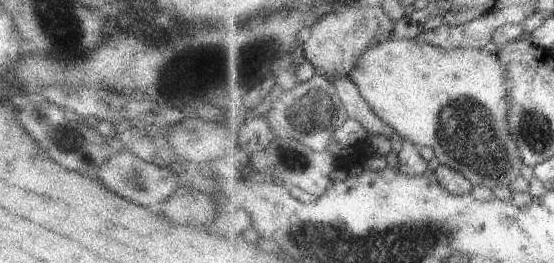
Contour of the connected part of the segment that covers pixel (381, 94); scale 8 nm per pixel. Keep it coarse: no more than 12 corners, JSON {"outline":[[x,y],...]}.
{"outline":[[393,34],[350,77],[474,186],[525,162],[497,53]]}

